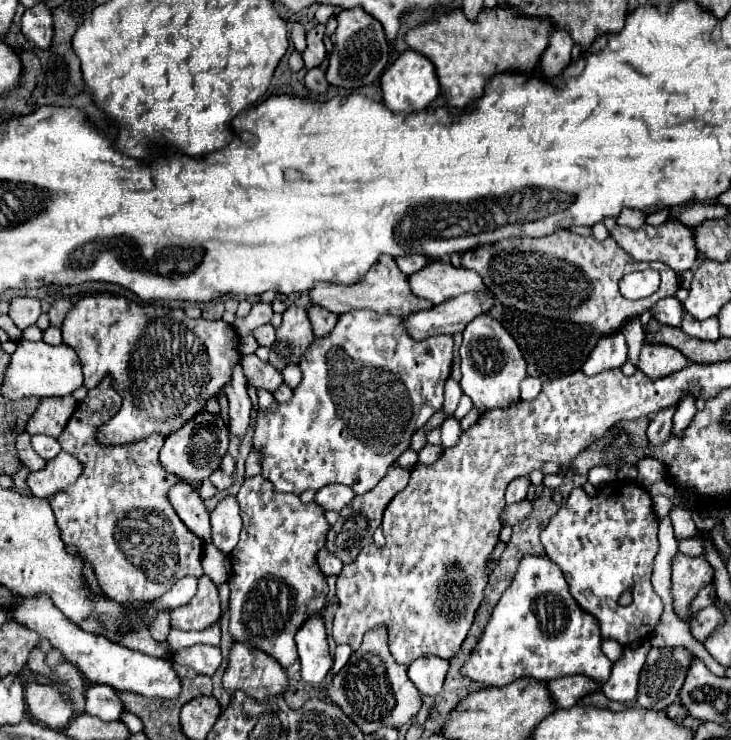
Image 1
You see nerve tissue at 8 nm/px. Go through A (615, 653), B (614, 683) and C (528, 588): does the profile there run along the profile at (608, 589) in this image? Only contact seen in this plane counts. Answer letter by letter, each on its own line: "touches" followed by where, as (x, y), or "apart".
A: touches (615, 640)
B: touches (637, 641)
C: touches (573, 596)

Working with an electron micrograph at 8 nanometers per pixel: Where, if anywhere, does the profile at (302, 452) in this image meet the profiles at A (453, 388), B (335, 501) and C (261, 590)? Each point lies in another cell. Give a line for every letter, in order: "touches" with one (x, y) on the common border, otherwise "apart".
A: touches (443, 393)
B: touches (341, 483)
C: touches (277, 491)

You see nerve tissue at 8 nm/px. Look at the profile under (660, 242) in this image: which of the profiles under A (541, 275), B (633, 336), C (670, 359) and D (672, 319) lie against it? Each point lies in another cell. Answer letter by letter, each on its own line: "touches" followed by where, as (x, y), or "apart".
A: touches (639, 260)
B: apart
C: apart
D: apart

